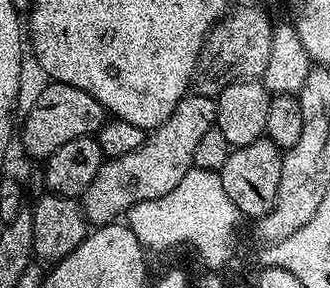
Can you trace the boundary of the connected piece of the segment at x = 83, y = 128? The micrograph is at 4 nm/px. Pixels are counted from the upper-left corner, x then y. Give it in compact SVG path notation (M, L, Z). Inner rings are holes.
M54 81L46 85L48 87L36 97L35 104L23 119L23 147L35 161L46 161L53 152L61 149L61 145L77 137L94 136L109 118L101 101L97 101L97 97L89 97L85 89Z

